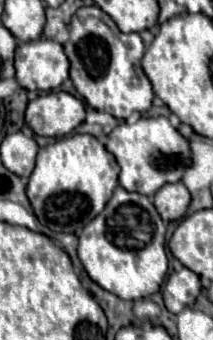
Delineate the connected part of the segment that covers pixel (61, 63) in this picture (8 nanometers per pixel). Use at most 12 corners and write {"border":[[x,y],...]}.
{"border":[[56,40],[16,46],[16,80],[56,90],[70,60]]}

